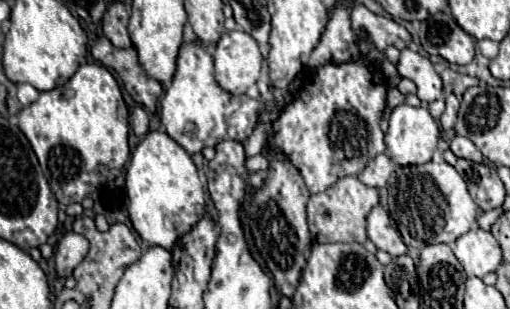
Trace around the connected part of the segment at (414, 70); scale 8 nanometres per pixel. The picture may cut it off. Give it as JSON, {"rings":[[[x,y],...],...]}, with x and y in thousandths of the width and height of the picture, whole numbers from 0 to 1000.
{"rings":[[[790,159],[778,230],[786,249],[798,249],[818,275],[818,314],[825,320],[825,333],[845,333],[865,314],[865,249],[853,236],[837,184],[806,159]]]}

